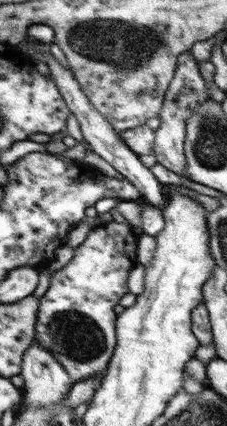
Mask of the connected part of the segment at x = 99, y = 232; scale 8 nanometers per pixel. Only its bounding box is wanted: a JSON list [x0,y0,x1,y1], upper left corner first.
[35,218,138,382]

